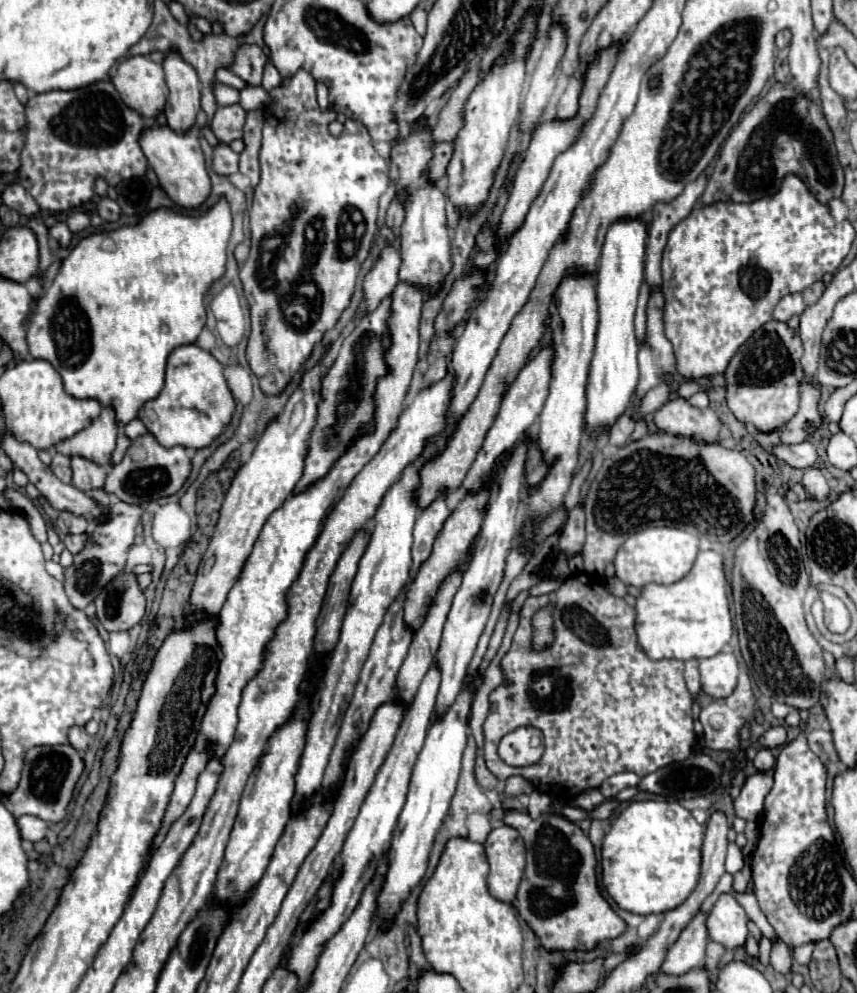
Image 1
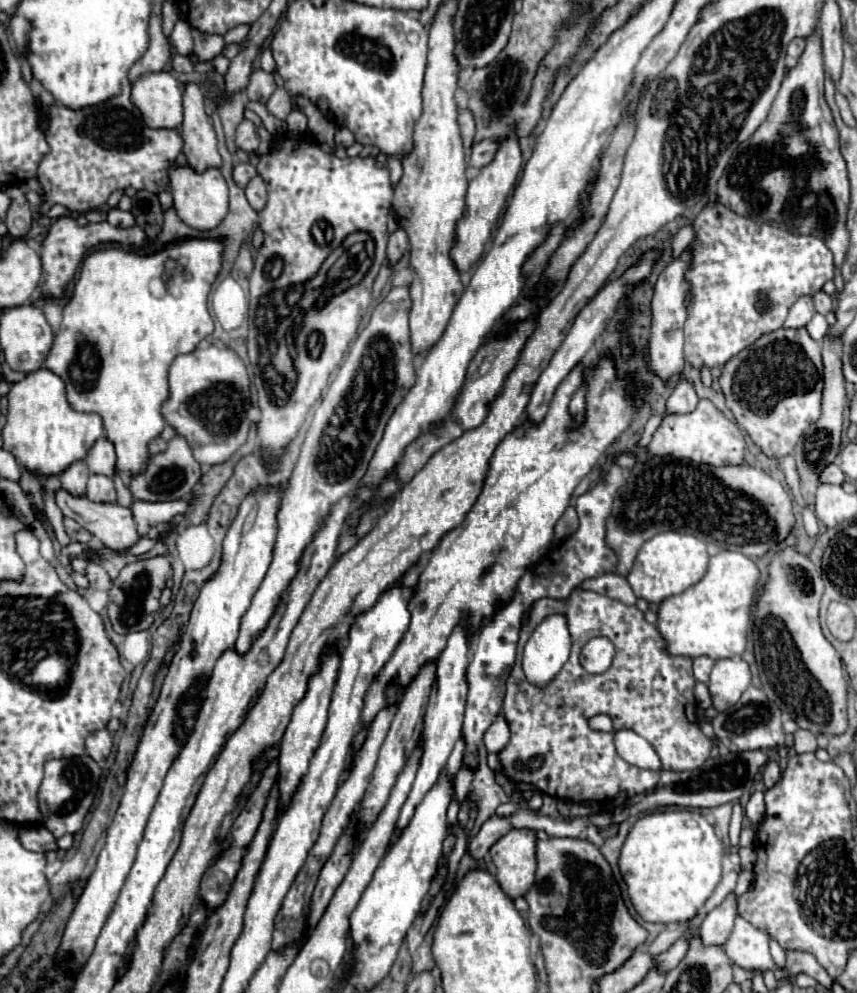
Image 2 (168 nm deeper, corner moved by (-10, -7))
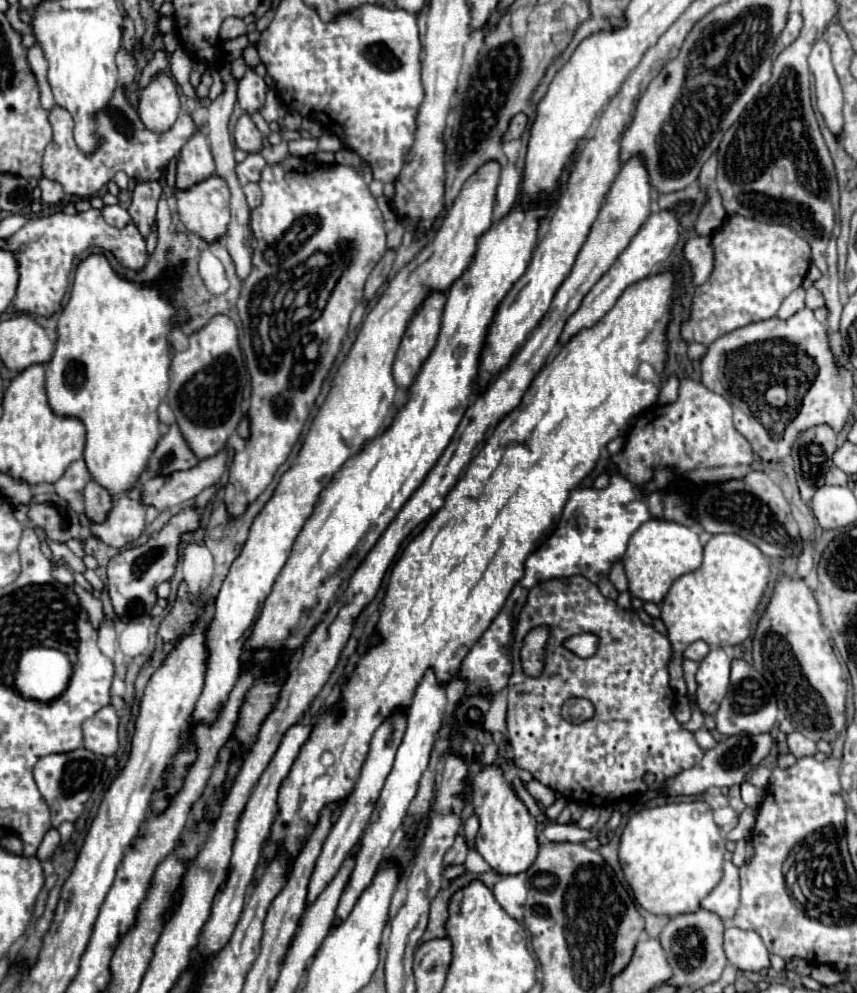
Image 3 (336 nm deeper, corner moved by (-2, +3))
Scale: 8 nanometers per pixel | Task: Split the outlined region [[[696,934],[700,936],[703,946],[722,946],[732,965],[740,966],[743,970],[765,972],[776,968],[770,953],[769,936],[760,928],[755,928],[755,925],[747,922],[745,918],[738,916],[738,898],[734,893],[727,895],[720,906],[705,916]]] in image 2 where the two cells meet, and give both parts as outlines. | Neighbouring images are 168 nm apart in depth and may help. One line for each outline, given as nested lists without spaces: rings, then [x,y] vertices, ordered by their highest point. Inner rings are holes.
[[[731,893],[726,896],[724,902],[711,910],[705,916],[701,928],[697,933],[703,946],[722,946],[732,932],[735,918],[738,916],[738,898]]]
[[[737,916],[732,932],[722,947],[732,965],[748,971],[773,971],[776,965],[771,957],[768,937],[765,931]]]

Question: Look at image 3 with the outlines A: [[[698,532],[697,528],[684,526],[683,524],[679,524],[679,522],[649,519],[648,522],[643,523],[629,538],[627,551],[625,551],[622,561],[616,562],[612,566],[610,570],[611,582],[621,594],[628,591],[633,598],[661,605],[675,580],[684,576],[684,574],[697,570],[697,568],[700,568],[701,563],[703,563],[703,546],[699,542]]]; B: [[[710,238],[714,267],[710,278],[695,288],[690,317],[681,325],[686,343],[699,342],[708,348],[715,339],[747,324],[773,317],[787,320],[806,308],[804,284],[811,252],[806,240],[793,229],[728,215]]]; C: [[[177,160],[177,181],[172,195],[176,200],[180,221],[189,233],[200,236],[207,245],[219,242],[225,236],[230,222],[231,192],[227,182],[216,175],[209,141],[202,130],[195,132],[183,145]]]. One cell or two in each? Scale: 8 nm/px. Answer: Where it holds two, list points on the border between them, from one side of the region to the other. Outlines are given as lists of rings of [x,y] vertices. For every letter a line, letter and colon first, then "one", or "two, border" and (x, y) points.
A: two, border (622, 561), (626, 576), (628, 590)
B: two, border (803, 286), (793, 289), (782, 300), (776, 313), (777, 316)
C: two, border (215, 175), (210, 175), (186, 189), (175, 188)

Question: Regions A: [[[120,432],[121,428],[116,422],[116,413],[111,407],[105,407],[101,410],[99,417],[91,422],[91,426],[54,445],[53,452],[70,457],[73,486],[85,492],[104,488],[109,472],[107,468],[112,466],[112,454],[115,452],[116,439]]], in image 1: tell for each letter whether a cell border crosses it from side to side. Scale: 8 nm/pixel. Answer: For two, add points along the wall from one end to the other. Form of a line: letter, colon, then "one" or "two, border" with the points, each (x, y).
A: two, border (70, 458), (72, 456), (83, 456), (88, 460), (107, 467)

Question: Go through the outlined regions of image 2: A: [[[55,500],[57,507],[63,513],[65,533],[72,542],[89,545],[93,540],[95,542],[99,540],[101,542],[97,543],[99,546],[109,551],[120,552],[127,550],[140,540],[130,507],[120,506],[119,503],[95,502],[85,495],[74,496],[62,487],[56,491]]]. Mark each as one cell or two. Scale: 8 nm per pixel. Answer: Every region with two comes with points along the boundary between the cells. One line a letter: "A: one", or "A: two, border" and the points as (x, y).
A: two, border (64, 517), (74, 519), (94, 539)

